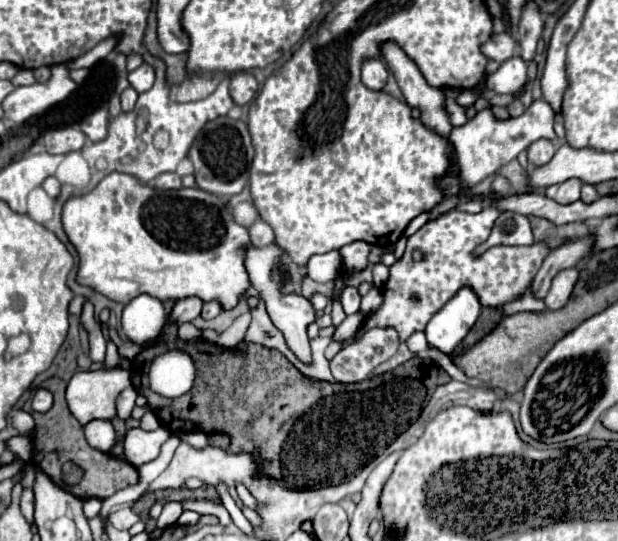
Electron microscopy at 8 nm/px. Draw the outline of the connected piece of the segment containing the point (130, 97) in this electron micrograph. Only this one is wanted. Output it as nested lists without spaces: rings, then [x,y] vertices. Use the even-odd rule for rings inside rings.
[[[126,88],[126,90],[120,94],[122,112],[132,112],[132,110],[134,110],[134,104],[136,104],[136,98],[138,98],[138,92],[136,92],[134,88]]]

